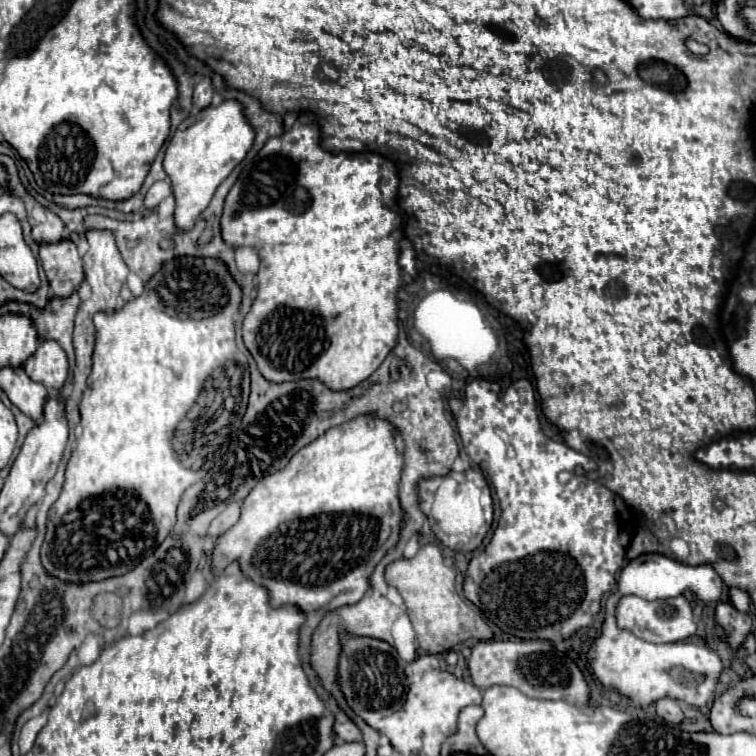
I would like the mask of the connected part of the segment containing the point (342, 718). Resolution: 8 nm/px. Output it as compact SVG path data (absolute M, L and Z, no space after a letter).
M343 712L337 714L335 734L337 734L341 740L345 740L345 742L361 742L361 740L363 740L363 738L361 738L361 730L359 730L359 728L355 726L355 722L353 722L347 714L343 714Z

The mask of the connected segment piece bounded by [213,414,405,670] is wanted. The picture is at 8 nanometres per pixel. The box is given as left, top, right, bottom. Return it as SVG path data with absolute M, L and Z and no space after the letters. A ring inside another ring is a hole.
M361 414L361 418L353 418L351 422L345 422L341 426L335 426L331 430L327 430L321 438L313 440L309 446L301 448L291 460L289 464L279 470L277 474L269 474L265 476L251 492L249 496L243 500L243 510L241 510L241 518L239 522L229 528L221 538L219 538L219 544L215 546L213 550L213 570L217 572L217 552L229 560L239 560L241 564L241 570L245 572L245 576L249 576L251 580L255 580L257 584L261 586L267 586L269 588L269 600L271 600L271 606L285 606L285 604L297 604L301 610L307 612L307 622L303 624L301 628L301 660L303 660L303 666L305 670L311 670L311 636L315 632L315 628L319 626L321 618L331 612L331 610L337 610L341 606L351 606L351 604L357 604L365 592L369 590L371 582L371 574L377 566L377 562L387 554L387 550L391 550L397 540L399 540L399 532L401 532L401 526L403 526L403 510L401 510L401 502L399 502L399 480L401 480L401 470L403 470L403 464L405 460L401 458L401 452L395 448L393 444L393 426L389 426L387 420L383 418L377 418L375 414Z

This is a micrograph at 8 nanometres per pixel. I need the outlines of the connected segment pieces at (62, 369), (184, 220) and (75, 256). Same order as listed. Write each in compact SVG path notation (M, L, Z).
M45 340L39 342L37 352L27 358L23 370L47 390L59 390L67 380L67 356L57 342Z
M225 100L219 106L207 106L203 110L199 110L197 114L191 114L179 128L179 134L173 134L167 150L165 150L165 160L163 160L163 168L167 172L167 176L171 178L171 186L173 186L173 194L177 200L177 208L175 208L175 224L181 230L191 230L191 226L195 224L197 216L209 206L217 186L233 172L233 168L247 156L247 152L251 150L255 142L255 128L253 124L247 120L245 112L243 112L243 104L237 100Z
M71 240L55 244L41 242L39 258L55 296L69 296L75 288L79 288L83 280L83 260Z

